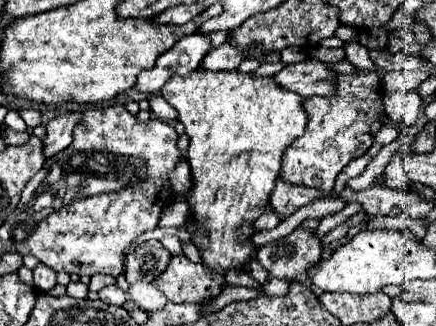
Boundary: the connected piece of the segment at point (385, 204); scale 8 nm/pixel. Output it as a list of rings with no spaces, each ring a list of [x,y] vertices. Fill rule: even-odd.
[[[374,185],[366,191],[354,191],[352,187],[344,187],[338,195],[338,199],[346,201],[346,203],[360,203],[362,211],[366,211],[366,215],[370,217],[384,217],[388,215],[394,207],[405,210],[410,204],[411,192],[408,191],[392,191],[388,187],[380,187]]]

